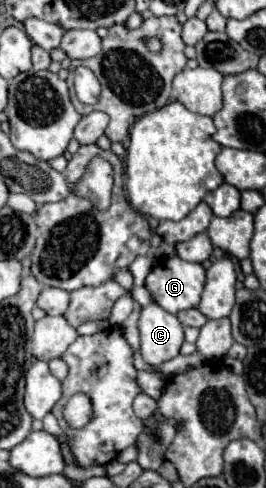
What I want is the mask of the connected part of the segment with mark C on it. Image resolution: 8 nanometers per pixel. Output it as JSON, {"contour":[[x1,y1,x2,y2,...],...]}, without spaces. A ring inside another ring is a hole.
{"contour":[[154,302,142,306,138,330,140,352,148,364,156,366,178,356,180,346,184,342,184,332,180,320,174,314,166,312]]}

